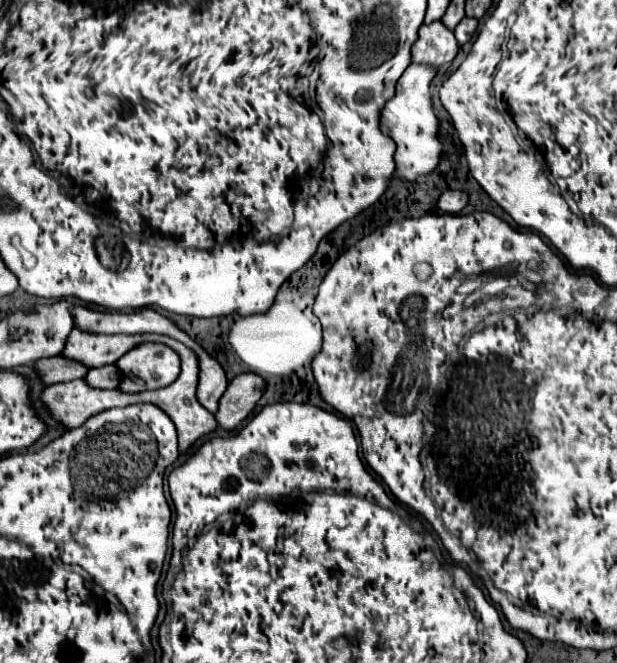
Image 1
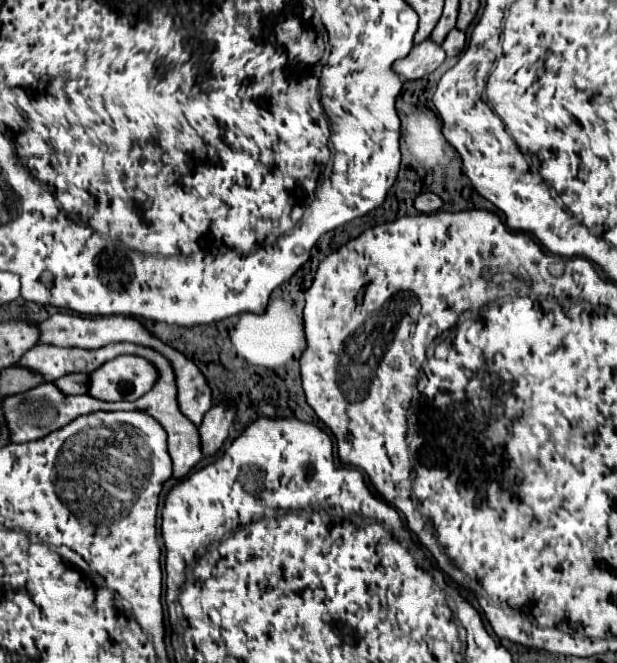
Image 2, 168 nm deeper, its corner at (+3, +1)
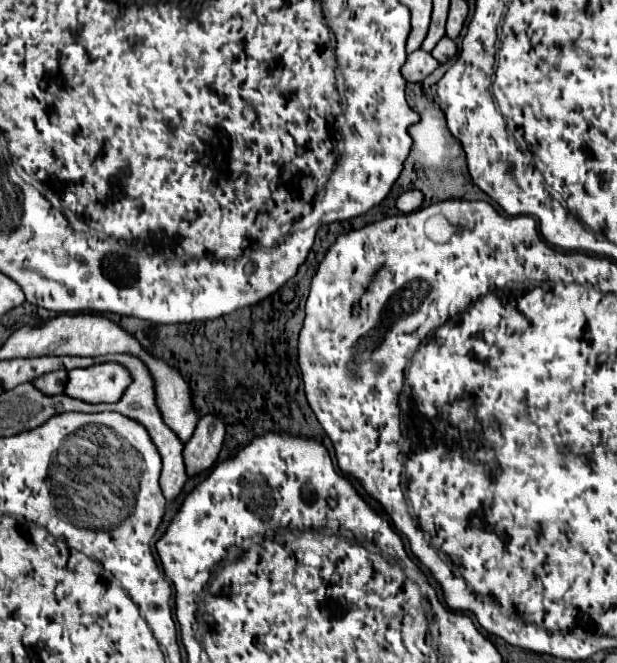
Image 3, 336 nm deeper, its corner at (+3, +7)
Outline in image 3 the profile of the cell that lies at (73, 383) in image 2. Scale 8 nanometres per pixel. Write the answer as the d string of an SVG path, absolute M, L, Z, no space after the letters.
M55 370L49 374L43 374L41 378L33 380L33 384L43 392L43 394L61 394L67 384L67 372Z

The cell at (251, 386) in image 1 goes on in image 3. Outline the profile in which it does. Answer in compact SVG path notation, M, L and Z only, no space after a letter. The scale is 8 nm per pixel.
M217 414L201 416L191 440L185 444L187 474L199 474L211 468L221 452L225 438L225 422Z

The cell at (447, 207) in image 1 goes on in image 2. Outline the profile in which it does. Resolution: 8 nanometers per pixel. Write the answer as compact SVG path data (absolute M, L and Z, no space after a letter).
M423 192L423 194L419 194L419 196L415 198L415 202L413 202L413 206L415 206L419 212L423 212L423 214L431 214L431 212L439 210L441 204L443 204L441 198L435 196L433 192Z

